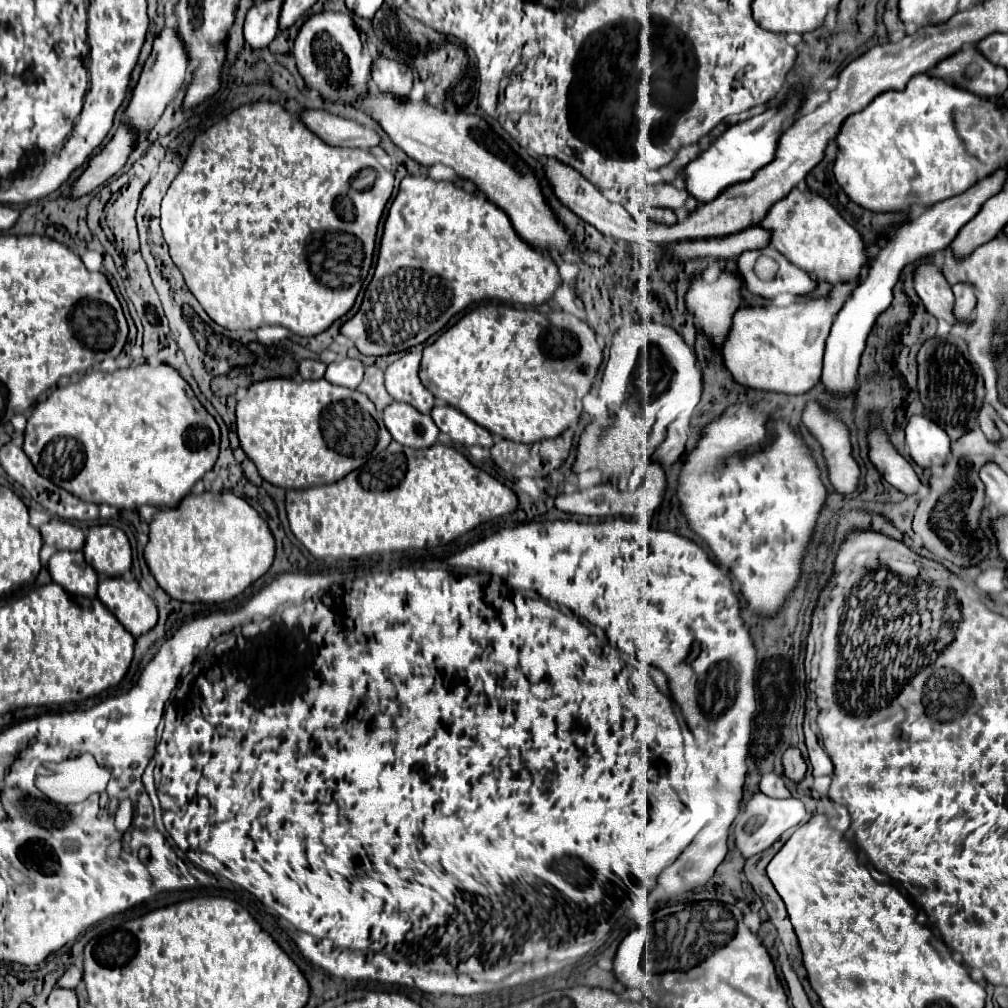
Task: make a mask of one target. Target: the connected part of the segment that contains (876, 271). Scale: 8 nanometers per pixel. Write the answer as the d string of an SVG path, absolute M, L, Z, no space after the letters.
M998 170L994 176L978 182L976 186L972 186L970 190L946 198L930 208L926 208L918 218L902 224L890 238L888 244L884 244L880 248L880 254L876 256L876 260L872 262L872 266L868 268L864 280L858 284L858 288L854 288L852 296L846 300L846 304L842 306L842 310L838 312L834 324L832 324L832 332L826 340L826 354L824 354L824 370L822 370L822 382L824 386L834 392L834 394L848 394L854 386L856 386L856 374L858 374L858 366L860 366L860 356L866 348L866 338L868 332L872 330L876 318L890 306L892 302L892 288L900 278L900 272L906 264L926 258L938 250L944 250L946 246L950 246L950 242L954 240L954 236L958 234L958 230L970 220L974 218L974 214L978 214L978 210L982 208L982 204L992 198L994 194L1000 192L1002 184L1004 184L1006 172Z

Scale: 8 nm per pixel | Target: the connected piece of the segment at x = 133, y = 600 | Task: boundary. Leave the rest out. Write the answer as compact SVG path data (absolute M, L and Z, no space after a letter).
M106 578L98 586L98 600L134 634L136 638L154 628L158 610L154 602L144 594L136 580L126 582L122 578Z

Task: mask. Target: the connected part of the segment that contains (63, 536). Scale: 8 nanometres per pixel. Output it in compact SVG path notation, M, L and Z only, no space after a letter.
M50 520L48 524L42 524L40 534L42 534L44 544L54 546L56 550L84 548L84 532L66 520Z

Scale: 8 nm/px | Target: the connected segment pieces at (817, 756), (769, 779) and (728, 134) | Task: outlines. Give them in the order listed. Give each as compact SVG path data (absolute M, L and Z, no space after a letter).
M806 726L806 746L808 746L808 758L810 764L814 768L814 776L824 776L824 774L832 774L832 762L828 758L828 754L824 752L824 748L818 744L816 734Z
M774 772L764 774L762 782L760 782L760 790L772 798L790 798L790 790L784 786L784 780L780 776L776 776Z
M790 102L784 108L778 110L766 110L760 116L754 116L746 122L730 126L724 134L716 138L716 142L704 150L698 158L694 158L690 164L686 164L680 172L684 180L684 188L700 202L706 204L712 198L716 198L724 188L750 180L756 170L766 166L776 152L778 144L778 134L790 124L792 114L796 112L796 102Z

